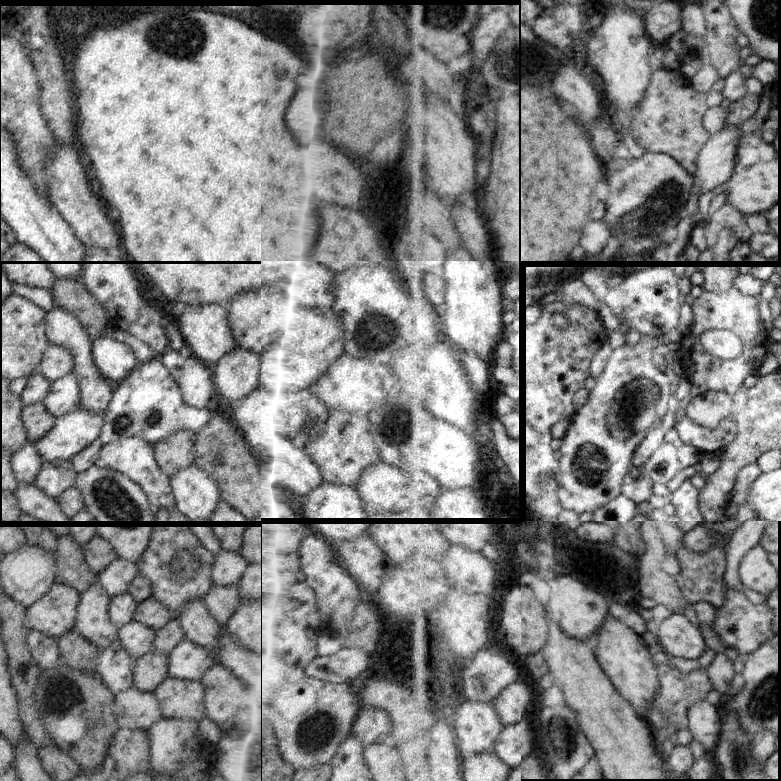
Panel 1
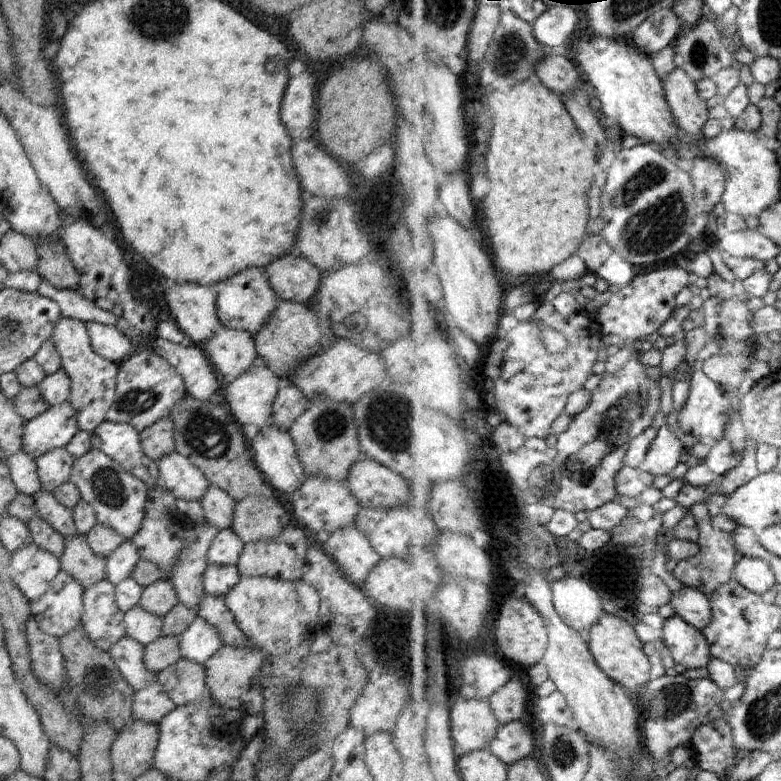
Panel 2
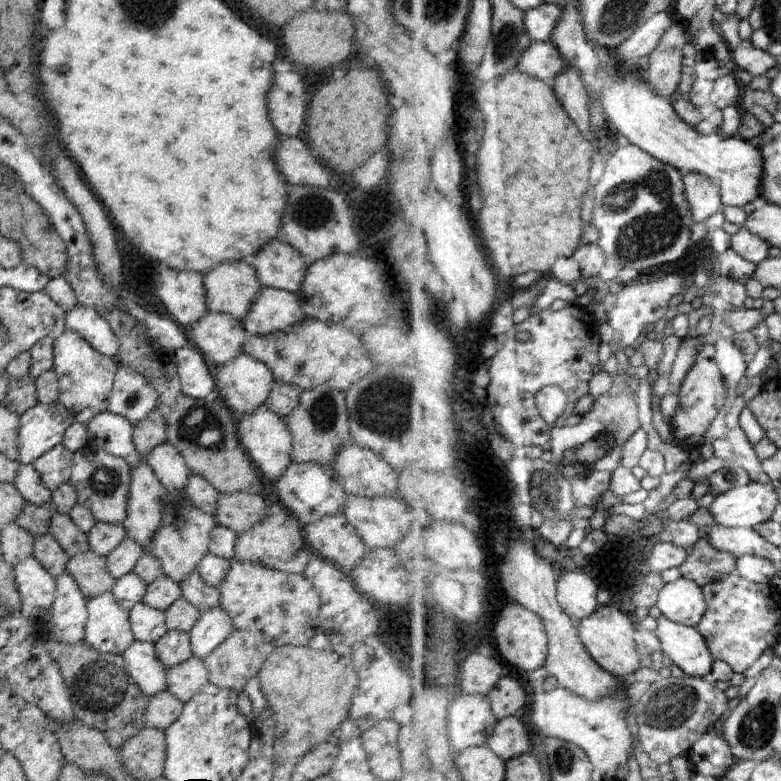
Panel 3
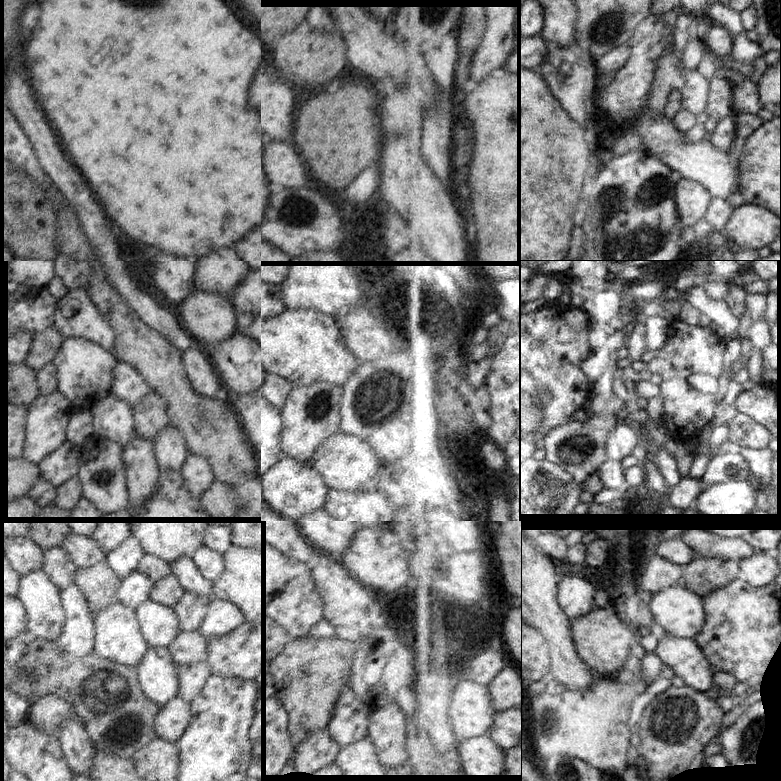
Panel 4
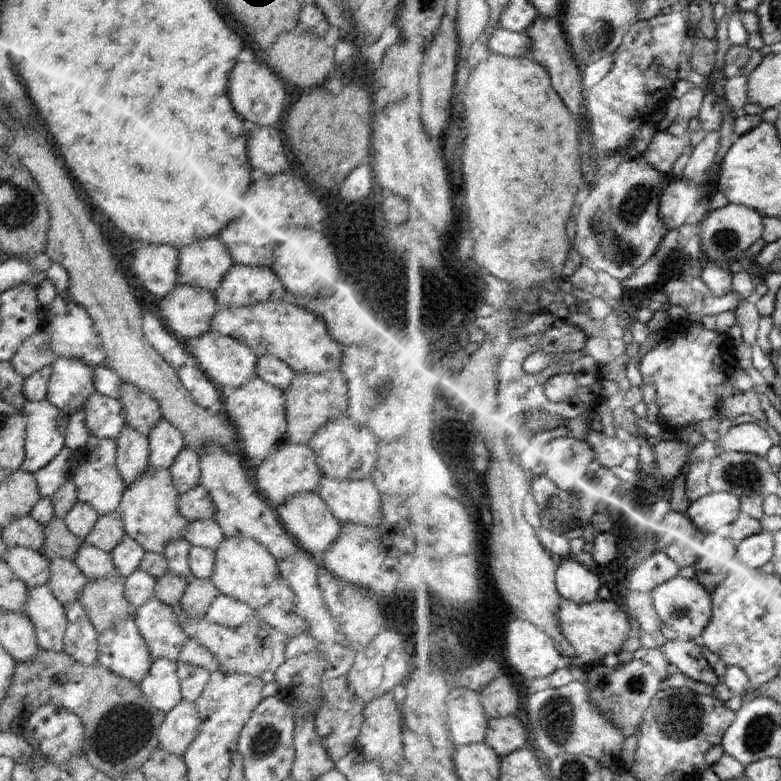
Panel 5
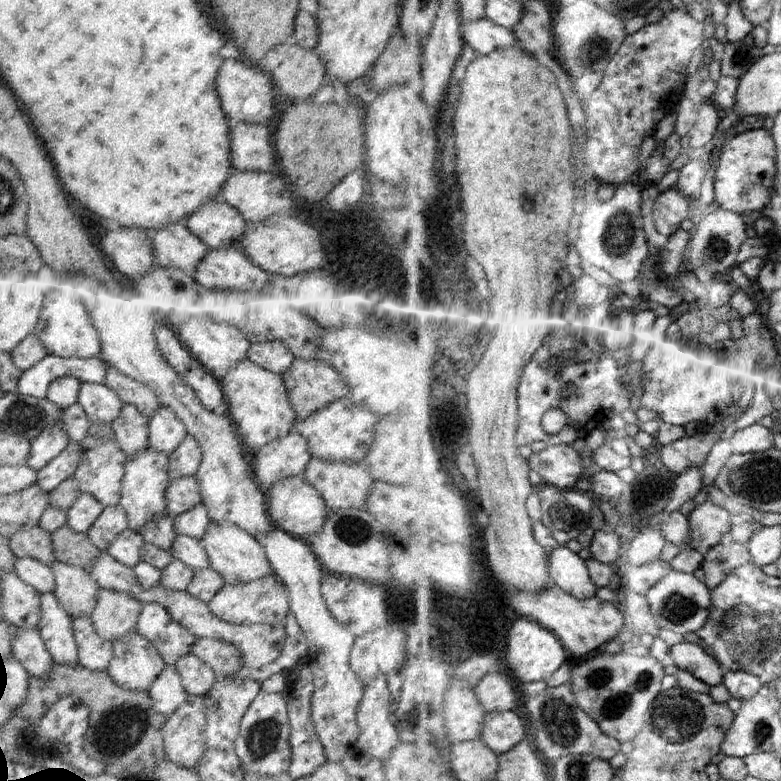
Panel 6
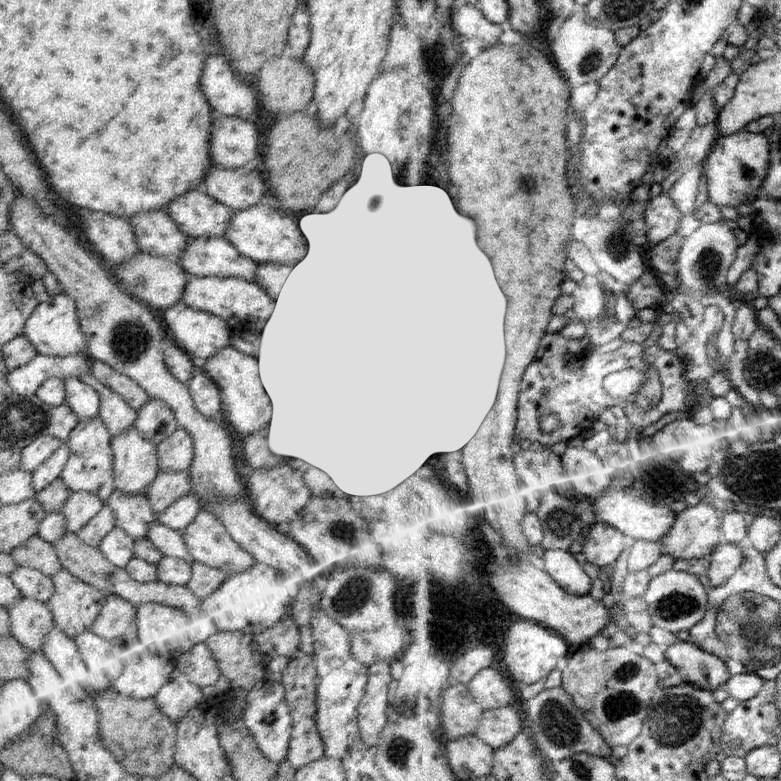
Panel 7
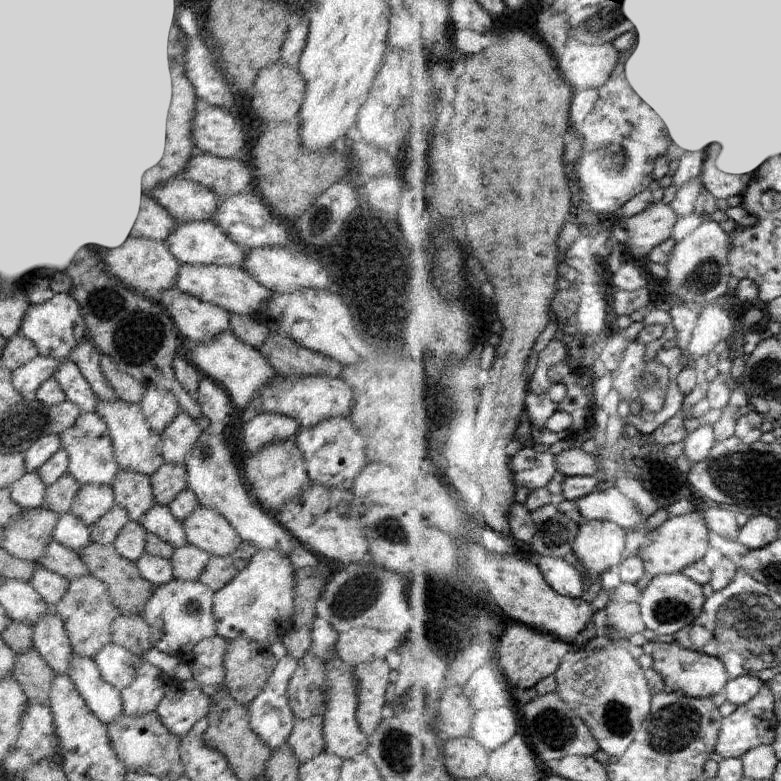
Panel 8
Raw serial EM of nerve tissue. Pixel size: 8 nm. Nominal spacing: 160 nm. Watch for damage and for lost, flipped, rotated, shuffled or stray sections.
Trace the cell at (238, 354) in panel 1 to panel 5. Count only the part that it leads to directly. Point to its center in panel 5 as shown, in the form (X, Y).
(188, 311)

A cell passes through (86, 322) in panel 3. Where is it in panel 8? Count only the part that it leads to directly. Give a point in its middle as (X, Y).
(55, 327)

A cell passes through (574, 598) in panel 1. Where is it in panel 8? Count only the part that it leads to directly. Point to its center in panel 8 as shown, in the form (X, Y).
(562, 575)

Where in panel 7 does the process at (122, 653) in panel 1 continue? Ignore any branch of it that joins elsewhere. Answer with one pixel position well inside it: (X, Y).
(179, 696)

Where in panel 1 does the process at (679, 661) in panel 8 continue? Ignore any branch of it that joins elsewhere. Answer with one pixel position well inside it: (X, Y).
(679, 637)

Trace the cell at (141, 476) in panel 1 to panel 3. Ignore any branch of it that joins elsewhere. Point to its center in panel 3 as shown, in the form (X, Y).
(111, 432)

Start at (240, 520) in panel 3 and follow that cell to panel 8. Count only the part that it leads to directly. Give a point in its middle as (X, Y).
(167, 482)

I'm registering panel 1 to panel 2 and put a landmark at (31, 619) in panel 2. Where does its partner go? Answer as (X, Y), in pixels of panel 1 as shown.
(30, 630)

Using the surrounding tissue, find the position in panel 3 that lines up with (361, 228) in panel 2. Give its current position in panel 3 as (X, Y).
(361, 228)

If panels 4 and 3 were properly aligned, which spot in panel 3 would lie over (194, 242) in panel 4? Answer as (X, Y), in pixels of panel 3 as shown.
(191, 242)

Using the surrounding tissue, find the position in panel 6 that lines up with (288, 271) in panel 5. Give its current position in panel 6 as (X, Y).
(279, 267)

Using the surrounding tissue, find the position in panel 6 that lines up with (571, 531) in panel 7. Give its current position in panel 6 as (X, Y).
(572, 534)

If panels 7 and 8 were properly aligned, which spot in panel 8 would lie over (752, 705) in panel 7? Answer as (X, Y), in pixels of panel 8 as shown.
(748, 707)

